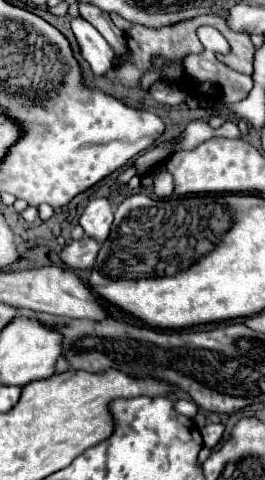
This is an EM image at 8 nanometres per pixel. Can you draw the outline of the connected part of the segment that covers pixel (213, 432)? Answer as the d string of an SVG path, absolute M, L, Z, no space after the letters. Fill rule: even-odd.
M206 424L200 430L200 434L204 438L204 446L208 446L208 448L216 446L220 442L220 438L222 438L222 432L224 432L224 426L222 424Z

